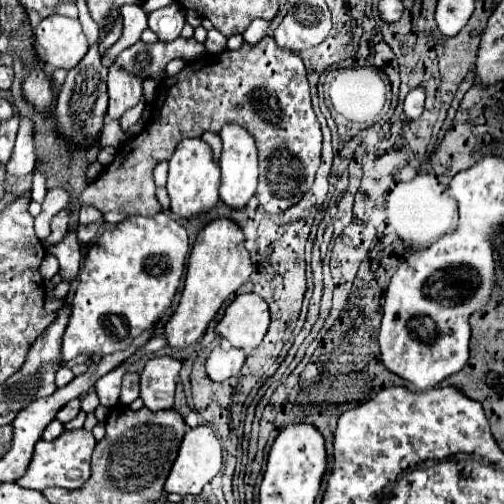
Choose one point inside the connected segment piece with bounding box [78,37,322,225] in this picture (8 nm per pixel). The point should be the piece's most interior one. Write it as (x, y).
(263, 88)

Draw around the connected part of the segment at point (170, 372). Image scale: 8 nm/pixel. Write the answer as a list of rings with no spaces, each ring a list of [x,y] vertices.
[[[152,357],[140,373],[140,399],[150,411],[172,409],[174,387],[180,373],[180,361],[172,357]]]

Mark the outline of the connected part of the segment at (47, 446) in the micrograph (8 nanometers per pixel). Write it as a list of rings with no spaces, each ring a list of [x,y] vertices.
[[[74,429],[64,431],[54,441],[38,441],[32,457],[32,465],[28,467],[28,473],[16,481],[20,487],[44,491],[46,487],[64,487],[64,489],[78,489],[82,487],[90,477],[90,457],[94,451],[96,439],[92,431],[86,429]]]

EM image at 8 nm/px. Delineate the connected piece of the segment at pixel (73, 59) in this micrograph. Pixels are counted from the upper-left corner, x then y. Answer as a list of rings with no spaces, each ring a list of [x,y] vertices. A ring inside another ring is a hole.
[[[62,15],[46,17],[34,27],[34,37],[42,49],[46,65],[56,69],[70,71],[88,51],[88,43],[78,19]]]

